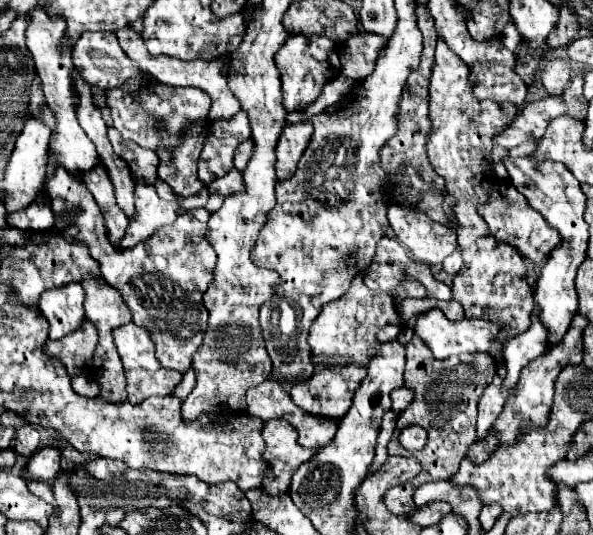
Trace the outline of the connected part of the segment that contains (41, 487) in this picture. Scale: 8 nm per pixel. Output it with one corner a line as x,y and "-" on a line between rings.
27,480
27,486
29,486
29,490
31,490
35,496
47,500
47,502
53,506
53,510
57,512
57,502
55,502
55,498
53,498
51,488
49,488
47,482
41,482
41,480

